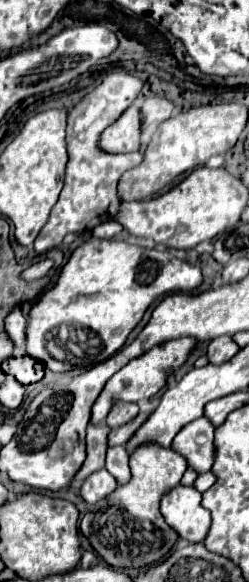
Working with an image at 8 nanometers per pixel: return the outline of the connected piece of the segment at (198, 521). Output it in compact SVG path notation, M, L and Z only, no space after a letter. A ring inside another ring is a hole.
M176 485L160 501L160 513L166 523L190 543L204 541L210 529L210 513L200 505L202 495L194 487Z

